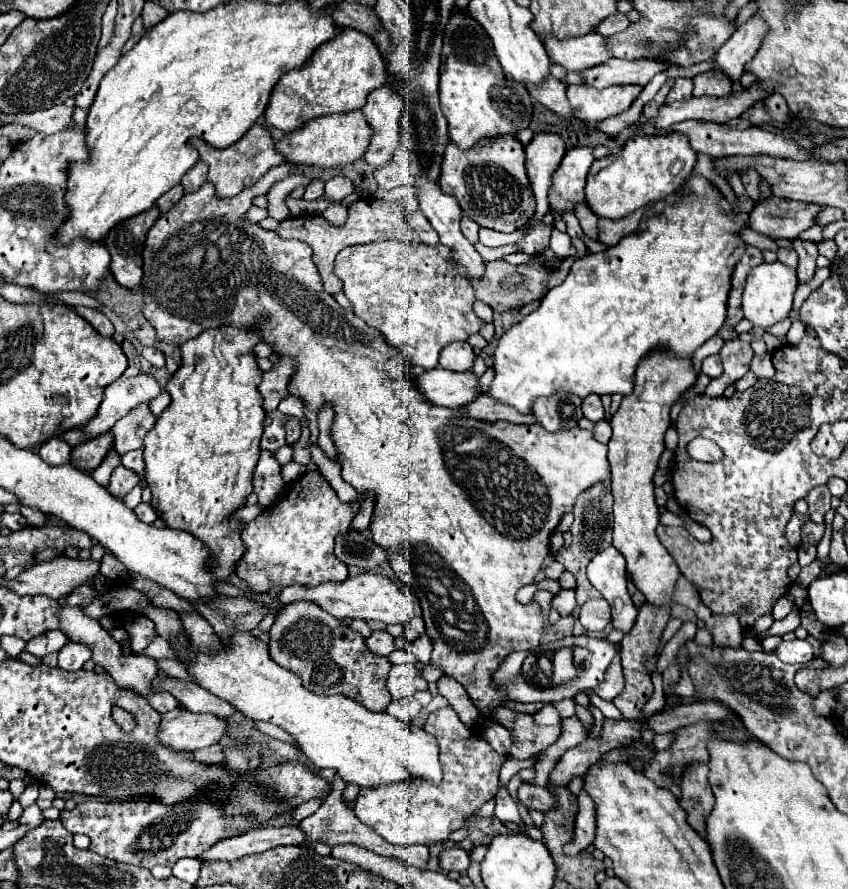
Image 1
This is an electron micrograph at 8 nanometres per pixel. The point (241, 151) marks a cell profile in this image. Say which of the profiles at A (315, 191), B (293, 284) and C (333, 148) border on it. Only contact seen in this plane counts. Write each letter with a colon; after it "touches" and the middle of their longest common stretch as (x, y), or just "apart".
A: apart
B: touches (244, 188)
C: touches (280, 152)

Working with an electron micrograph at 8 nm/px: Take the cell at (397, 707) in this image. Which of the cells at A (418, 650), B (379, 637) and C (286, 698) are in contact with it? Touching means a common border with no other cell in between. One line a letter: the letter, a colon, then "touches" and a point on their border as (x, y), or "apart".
A: apart
B: apart
C: touches (398, 718)

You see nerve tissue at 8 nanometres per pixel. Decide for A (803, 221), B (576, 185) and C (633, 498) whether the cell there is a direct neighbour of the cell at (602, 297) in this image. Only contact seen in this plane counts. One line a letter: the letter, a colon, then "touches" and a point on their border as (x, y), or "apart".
A: touches (749, 215)
B: apart
C: touches (649, 353)

